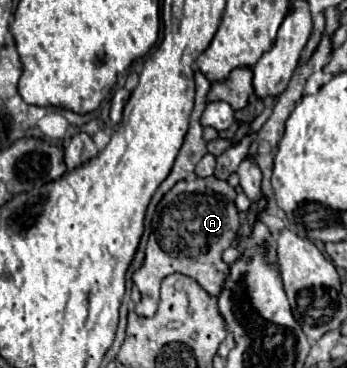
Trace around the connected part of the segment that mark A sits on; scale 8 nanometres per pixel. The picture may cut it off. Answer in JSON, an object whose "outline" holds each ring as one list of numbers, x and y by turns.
{"outline":[[216,176,182,180,168,190,156,206,158,222,152,228,146,244,146,258,142,266,132,274,132,282,138,286,142,300,136,304,140,316,152,316,158,308,160,282,164,276,180,272,194,276,196,282,212,296,218,296,226,274,230,274,228,264,222,260,222,252,234,242,240,228,240,216,236,210,234,188]]}

